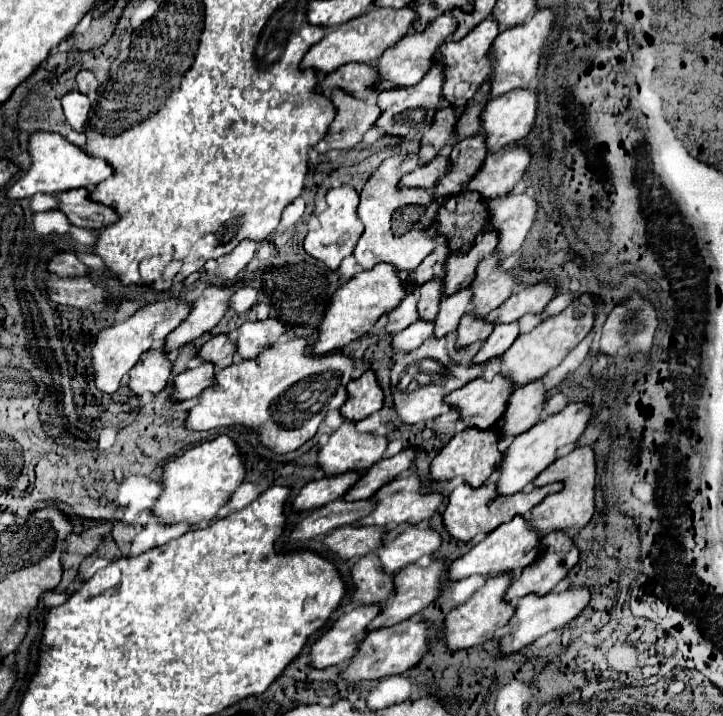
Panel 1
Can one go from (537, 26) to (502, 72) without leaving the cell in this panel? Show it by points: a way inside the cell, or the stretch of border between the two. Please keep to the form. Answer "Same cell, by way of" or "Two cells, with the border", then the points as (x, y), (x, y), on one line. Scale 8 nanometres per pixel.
Same cell, by way of (522, 50)

